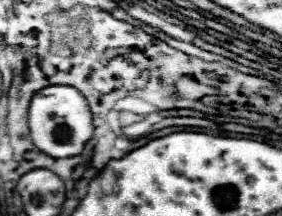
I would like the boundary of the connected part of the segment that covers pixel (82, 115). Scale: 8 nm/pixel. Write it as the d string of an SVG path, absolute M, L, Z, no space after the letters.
M50 85L40 89L30 103L30 137L32 143L50 157L80 155L94 133L92 113L84 95L68 85Z

